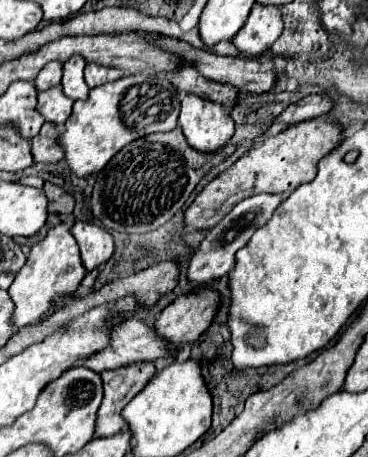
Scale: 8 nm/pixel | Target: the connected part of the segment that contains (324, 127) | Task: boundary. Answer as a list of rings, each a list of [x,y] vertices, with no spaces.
[[[328,118],[304,120],[262,140],[260,146],[238,158],[228,170],[214,178],[184,212],[184,228],[208,230],[216,226],[240,200],[254,194],[290,194],[316,176],[316,164],[342,140],[340,128]]]

